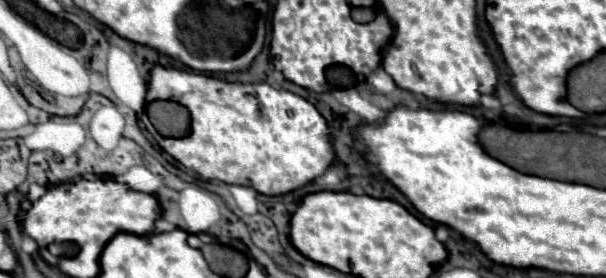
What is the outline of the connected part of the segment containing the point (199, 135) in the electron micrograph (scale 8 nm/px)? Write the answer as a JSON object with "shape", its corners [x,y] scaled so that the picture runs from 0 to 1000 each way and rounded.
{"shape":[[[254,237],[241,360],[290,360],[314,396],[314,489],[267,496],[264,525],[340,647],[413,669],[429,698],[459,705],[531,633],[554,568],[538,424],[498,345],[439,295],[370,295],[337,266]]]}

